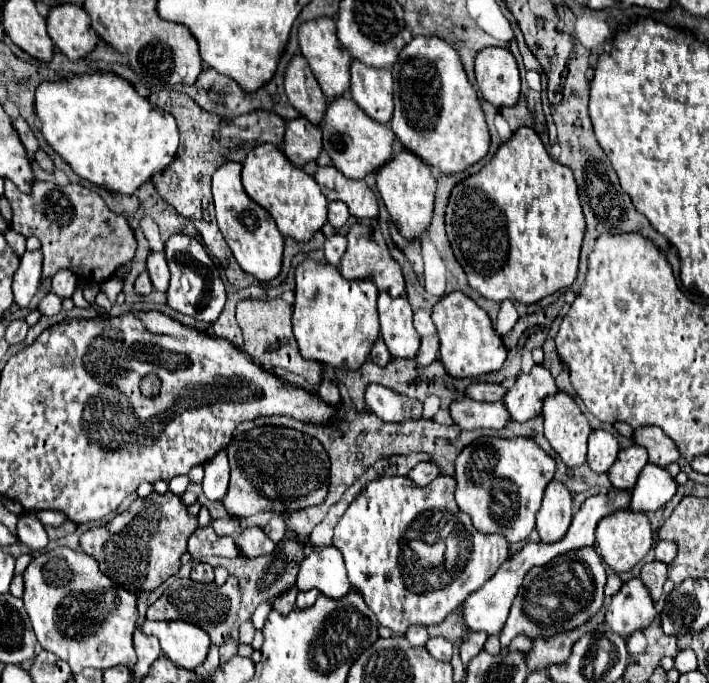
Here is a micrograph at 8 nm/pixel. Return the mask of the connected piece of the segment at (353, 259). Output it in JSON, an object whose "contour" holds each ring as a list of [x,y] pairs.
{"contour":[[[356,223],[356,225],[350,227],[346,237],[348,237],[348,249],[342,255],[342,261],[340,261],[340,267],[338,267],[340,273],[346,279],[370,279],[378,287],[378,291],[388,291],[392,297],[402,297],[406,293],[404,275],[402,275],[400,265],[392,259],[380,229]]]}

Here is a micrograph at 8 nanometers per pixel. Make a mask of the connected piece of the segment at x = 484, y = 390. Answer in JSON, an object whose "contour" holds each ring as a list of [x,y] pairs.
{"contour":[[[470,383],[466,389],[466,397],[474,401],[500,401],[504,397],[506,389],[498,383]]]}

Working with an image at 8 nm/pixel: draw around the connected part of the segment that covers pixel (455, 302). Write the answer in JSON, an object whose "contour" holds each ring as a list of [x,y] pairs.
{"contour":[[[456,291],[444,295],[432,309],[432,321],[440,337],[440,361],[446,367],[446,373],[452,377],[478,377],[492,371],[498,371],[506,361],[506,349],[496,335],[490,317],[480,309],[470,297]]]}

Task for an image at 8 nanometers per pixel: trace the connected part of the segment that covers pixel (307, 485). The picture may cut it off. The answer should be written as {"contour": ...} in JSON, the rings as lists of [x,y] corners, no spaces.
{"contour":[[[258,427],[248,433],[236,433],[228,445],[230,459],[230,487],[222,499],[230,517],[250,517],[260,511],[296,511],[310,505],[324,503],[330,487],[330,459],[322,443],[288,427]]]}

